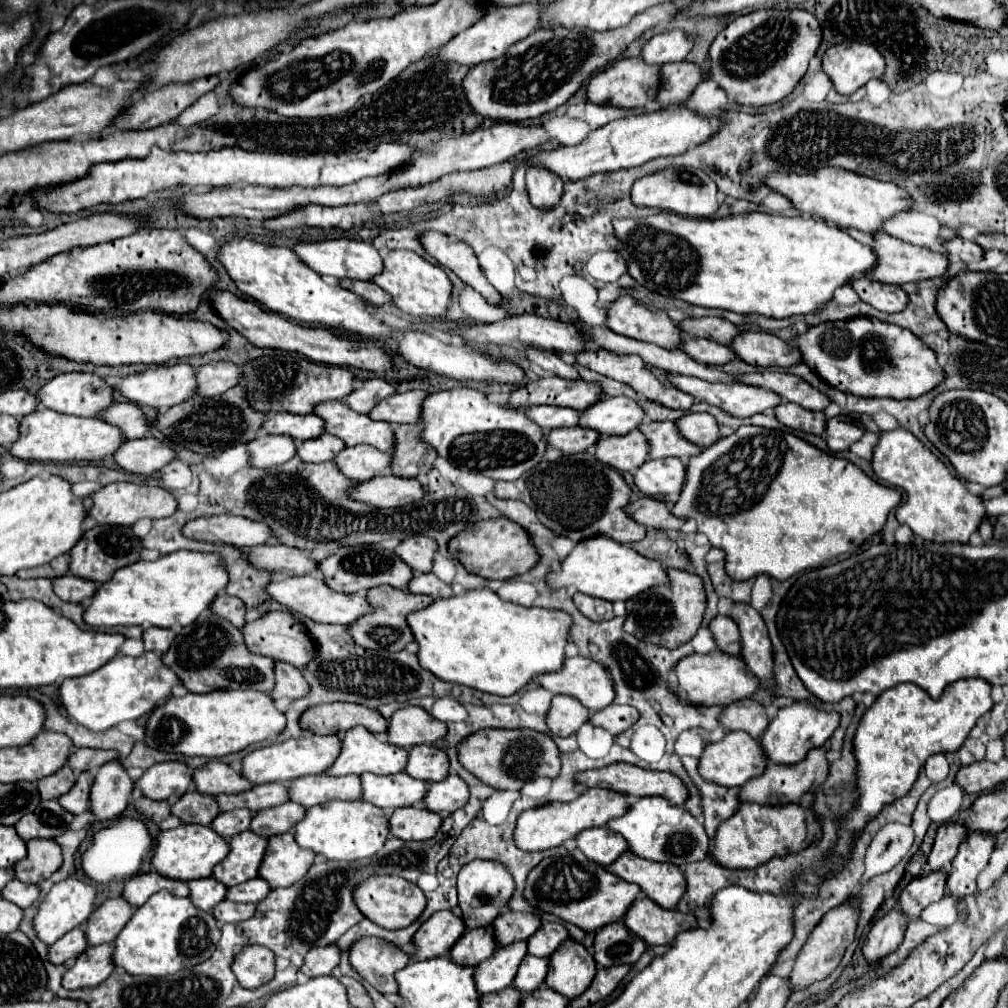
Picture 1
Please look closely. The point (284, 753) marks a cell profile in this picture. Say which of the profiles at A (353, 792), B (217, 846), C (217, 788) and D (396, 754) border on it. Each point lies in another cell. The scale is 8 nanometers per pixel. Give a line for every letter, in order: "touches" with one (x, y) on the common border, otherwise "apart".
A: touches (305, 775)
B: apart
C: touches (244, 777)
D: touches (337, 753)

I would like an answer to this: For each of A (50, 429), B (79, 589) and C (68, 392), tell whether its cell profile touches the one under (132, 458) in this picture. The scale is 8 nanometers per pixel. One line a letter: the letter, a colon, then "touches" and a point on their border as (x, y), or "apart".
A: touches (117, 447)
B: apart
C: apart

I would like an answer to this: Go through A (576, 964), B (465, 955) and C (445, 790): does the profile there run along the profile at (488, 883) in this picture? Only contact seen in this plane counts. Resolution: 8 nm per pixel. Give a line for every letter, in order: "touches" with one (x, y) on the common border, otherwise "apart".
A: apart
B: touches (478, 927)
C: apart

